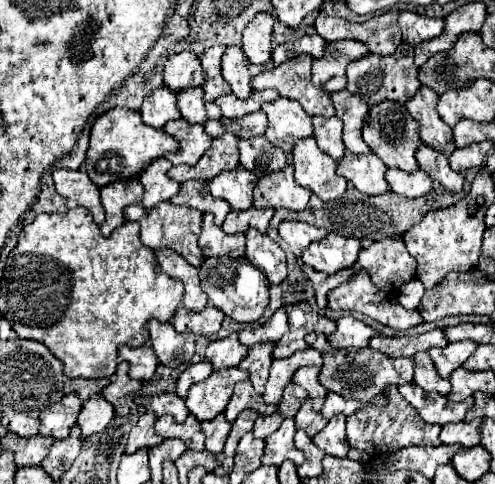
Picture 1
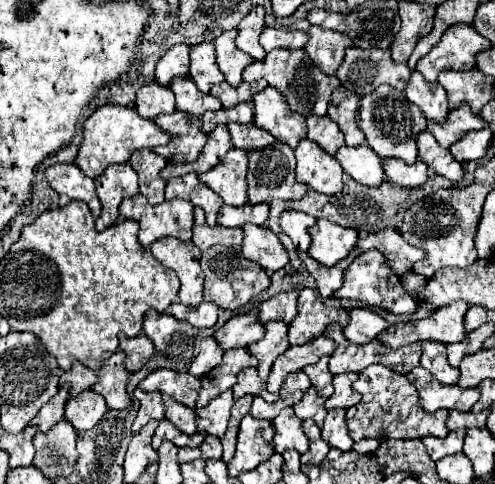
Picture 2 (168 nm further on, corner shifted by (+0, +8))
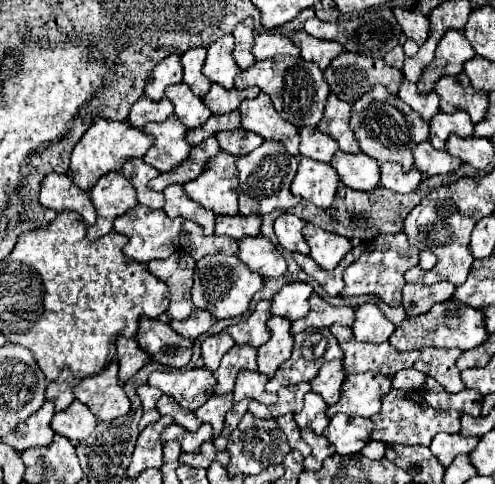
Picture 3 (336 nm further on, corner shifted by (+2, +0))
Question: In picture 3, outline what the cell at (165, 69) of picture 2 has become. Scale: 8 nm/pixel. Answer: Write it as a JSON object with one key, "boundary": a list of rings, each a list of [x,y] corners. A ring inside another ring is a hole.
{"boundary":[[[170,54],[158,66],[154,66],[154,70],[150,72],[150,76],[146,80],[146,92],[144,94],[150,100],[160,100],[164,96],[166,86],[178,84],[178,82],[182,82],[180,56],[178,54]]]}

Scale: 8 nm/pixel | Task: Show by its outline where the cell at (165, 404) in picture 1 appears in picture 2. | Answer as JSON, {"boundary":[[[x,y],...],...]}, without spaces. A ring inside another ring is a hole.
{"boundary":[[[158,368],[140,382],[140,388],[146,392],[158,390],[162,394],[172,396],[176,402],[194,408],[198,400],[198,392],[200,392],[200,378],[188,372],[174,372],[168,368]]]}

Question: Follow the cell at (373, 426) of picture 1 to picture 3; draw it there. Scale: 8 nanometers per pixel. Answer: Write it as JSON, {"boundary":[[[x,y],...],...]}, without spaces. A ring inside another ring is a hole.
{"boundary":[[[392,388],[388,394],[382,396],[382,408],[378,414],[370,418],[374,422],[374,428],[370,432],[370,440],[380,440],[388,446],[396,444],[422,444],[428,446],[430,440],[438,432],[448,432],[448,434],[458,434],[460,428],[460,412],[434,412],[418,392],[410,390],[396,390]]]}

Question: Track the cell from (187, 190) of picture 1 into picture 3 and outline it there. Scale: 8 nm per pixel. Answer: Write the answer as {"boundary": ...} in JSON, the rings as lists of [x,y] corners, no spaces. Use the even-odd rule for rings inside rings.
{"boundary":[[[172,184],[164,190],[164,196],[166,196],[166,204],[164,204],[164,212],[170,216],[170,218],[176,218],[176,216],[182,216],[186,220],[194,220],[198,222],[202,228],[204,228],[204,234],[210,236],[214,234],[214,212],[196,204],[184,190],[182,186],[178,184]]]}

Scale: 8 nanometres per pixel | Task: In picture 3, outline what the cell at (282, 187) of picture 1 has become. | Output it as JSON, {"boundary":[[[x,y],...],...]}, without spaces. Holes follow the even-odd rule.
{"boundary":[[[264,142],[260,148],[256,148],[250,154],[244,154],[238,158],[238,196],[240,196],[240,214],[250,216],[250,214],[268,214],[272,210],[288,210],[296,206],[302,198],[294,196],[290,192],[290,184],[294,180],[296,168],[298,168],[298,158],[290,156],[286,148],[278,142]]]}

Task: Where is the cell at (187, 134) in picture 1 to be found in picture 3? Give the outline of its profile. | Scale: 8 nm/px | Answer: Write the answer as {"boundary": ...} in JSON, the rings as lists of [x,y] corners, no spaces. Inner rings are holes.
{"boundary":[[[170,116],[164,122],[150,122],[142,130],[152,134],[156,140],[154,146],[146,152],[144,160],[160,172],[174,170],[190,156],[192,146],[186,142],[188,128],[182,126],[176,116]]]}

